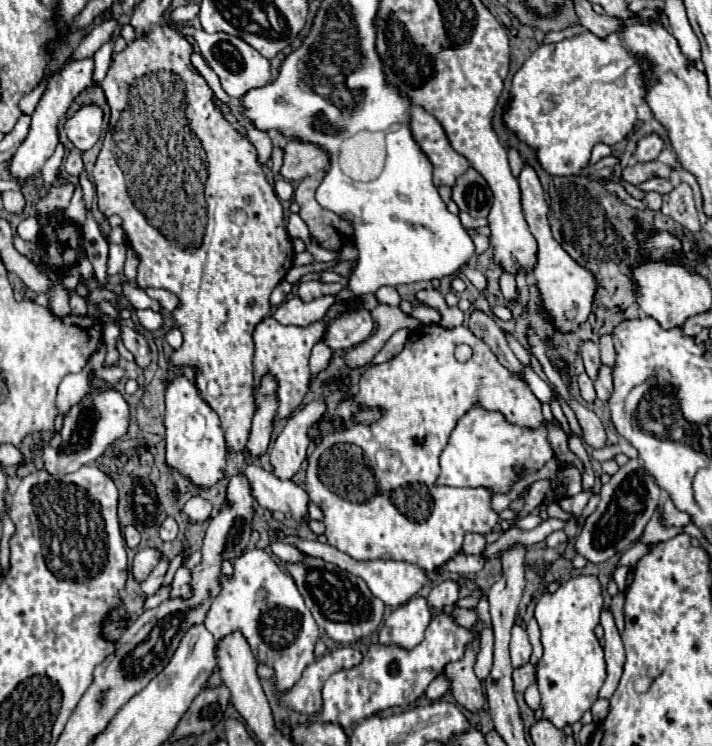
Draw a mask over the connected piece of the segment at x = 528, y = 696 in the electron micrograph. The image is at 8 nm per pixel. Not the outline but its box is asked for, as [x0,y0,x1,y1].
[525,683,539,711]

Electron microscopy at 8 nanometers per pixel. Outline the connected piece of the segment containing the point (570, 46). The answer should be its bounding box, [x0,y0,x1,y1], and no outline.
[503,31,649,175]

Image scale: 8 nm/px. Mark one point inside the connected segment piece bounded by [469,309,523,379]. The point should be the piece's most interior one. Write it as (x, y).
(483, 325)

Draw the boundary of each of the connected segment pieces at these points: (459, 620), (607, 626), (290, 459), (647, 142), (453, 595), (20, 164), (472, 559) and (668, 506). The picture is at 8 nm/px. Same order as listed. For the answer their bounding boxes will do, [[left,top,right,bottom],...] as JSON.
[[449,607,477,629],[599,611,625,699],[269,399,325,479],[635,135,663,163],[427,579,459,609],[11,59,93,181],[441,553,485,575],[663,501,689,527]]

